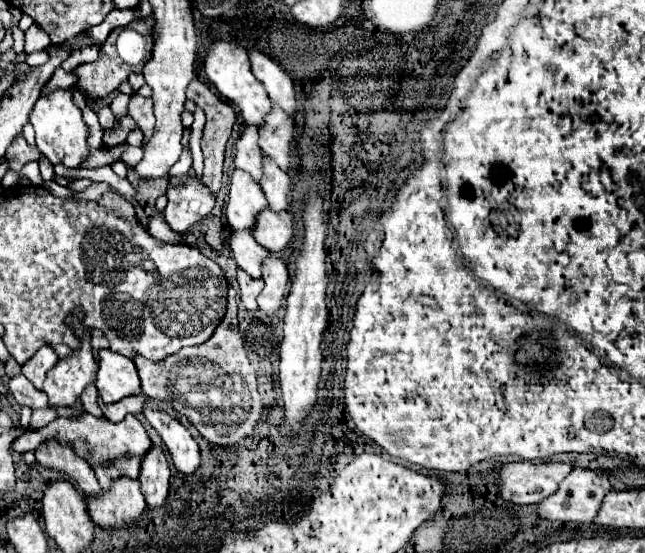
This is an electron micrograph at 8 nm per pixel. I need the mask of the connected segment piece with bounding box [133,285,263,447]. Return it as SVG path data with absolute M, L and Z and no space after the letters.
M228 285L227 313L207 343L187 347L167 357L163 363L151 363L141 355L133 359L141 379L141 393L173 407L179 415L193 423L205 441L219 447L235 445L249 437L263 415L255 369L243 349L237 314L236 291Z

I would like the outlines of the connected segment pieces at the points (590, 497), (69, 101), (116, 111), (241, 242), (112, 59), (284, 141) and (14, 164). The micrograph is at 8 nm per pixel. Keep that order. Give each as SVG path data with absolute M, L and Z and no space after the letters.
M575 467L567 479L559 485L559 491L555 495L551 495L551 499L543 499L543 503L537 505L537 511L543 519L551 519L551 521L577 521L577 523L591 523L597 513L599 507L605 499L605 495L611 491L611 483L607 473L603 471L591 471L591 469L581 469Z
M57 89L47 97L39 99L29 115L31 125L37 133L39 151L53 163L61 163L65 167L79 167L89 157L89 129L81 117L81 109L73 103L73 95L67 89Z
M120 93L112 101L110 108L117 119L127 115L130 96Z
M243 231L243 235L231 235L229 237L229 245L233 251L233 257L237 261L237 265L249 273L251 277L259 279L261 277L261 267L263 261L271 257L271 251L267 251L265 247L261 247L253 235L247 235Z
M115 29L115 31L109 33L107 41L99 49L97 61L79 65L73 71L75 77L77 77L73 89L83 93L83 97L87 101L103 99L105 95L115 91L129 77L129 73L133 73L133 71L139 73L143 63L149 59L149 55L147 55L139 65L123 63L123 59L117 55L117 49L115 49L115 41L117 41L119 33L121 33L121 29Z
M273 107L271 115L267 115L263 131L259 131L259 147L283 171L289 171L291 167L293 139L295 139L293 119L287 117L285 111L279 111L279 107Z
M17 135L15 141L11 143L11 147L7 149L7 159L9 159L9 169L11 171L21 171L23 165L39 159L39 151L31 149L23 135Z

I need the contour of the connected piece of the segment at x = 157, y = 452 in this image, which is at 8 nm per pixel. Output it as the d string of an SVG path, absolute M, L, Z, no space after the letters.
M151 447L147 457L141 461L141 491L145 495L145 501L151 509L161 507L167 501L169 495L169 463L161 447Z

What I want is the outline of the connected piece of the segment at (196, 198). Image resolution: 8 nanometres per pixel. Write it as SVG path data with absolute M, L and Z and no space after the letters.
M171 177L167 187L167 207L163 211L165 221L173 231L187 233L191 227L207 217L215 207L215 199L207 187L197 179Z

